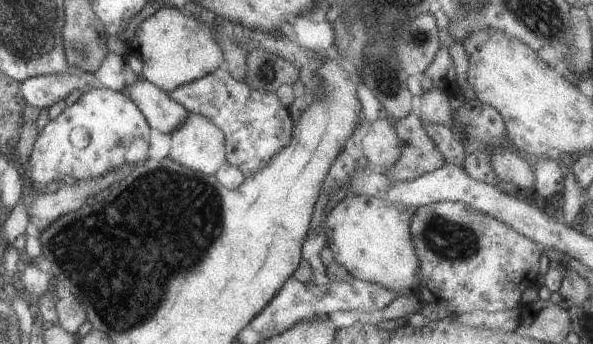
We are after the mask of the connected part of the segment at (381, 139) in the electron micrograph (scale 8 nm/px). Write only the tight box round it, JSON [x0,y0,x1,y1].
[361,118,402,171]

